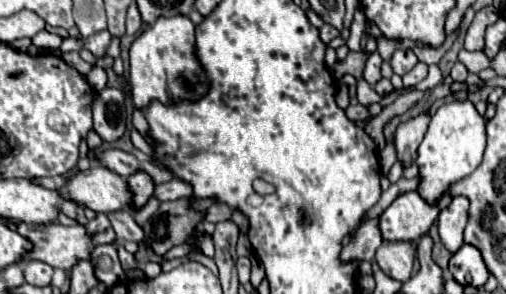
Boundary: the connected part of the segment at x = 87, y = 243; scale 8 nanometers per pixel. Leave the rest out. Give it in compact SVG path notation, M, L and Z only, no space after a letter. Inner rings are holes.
M21 222L17 226L17 232L33 242L33 252L29 252L25 256L25 260L41 260L41 262L45 262L45 264L49 264L53 268L63 268L63 270L73 268L81 260L91 260L91 252L93 252L95 246L115 242L113 228L107 228L105 232L97 232L97 234L87 234L85 226L81 226L81 224L63 226L63 224L55 222L55 224L49 224L49 226L41 226L41 224L25 224L25 222Z

